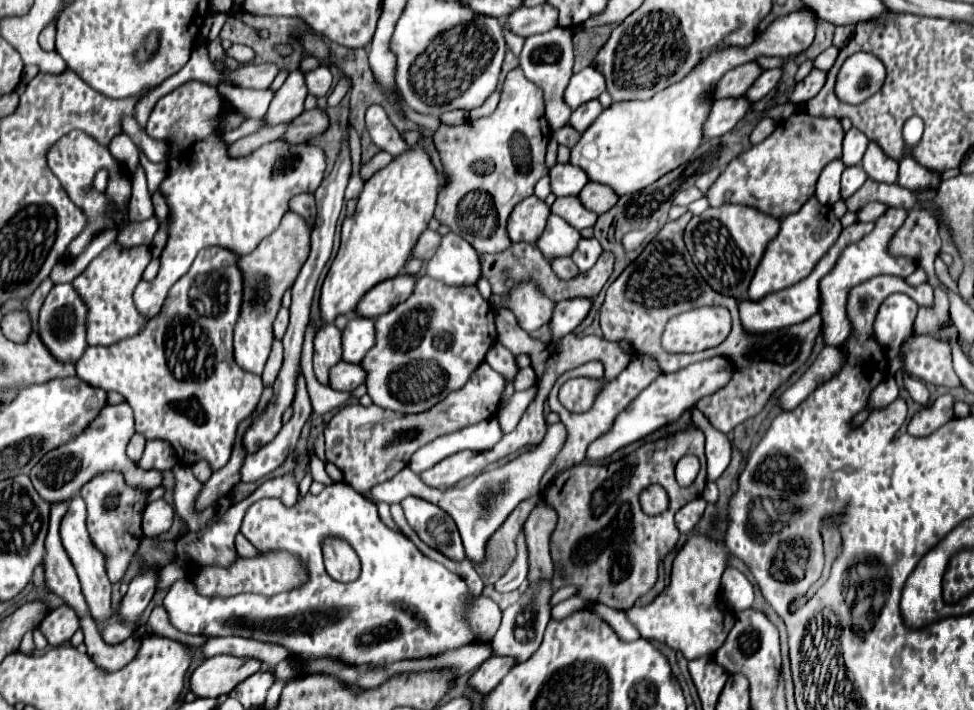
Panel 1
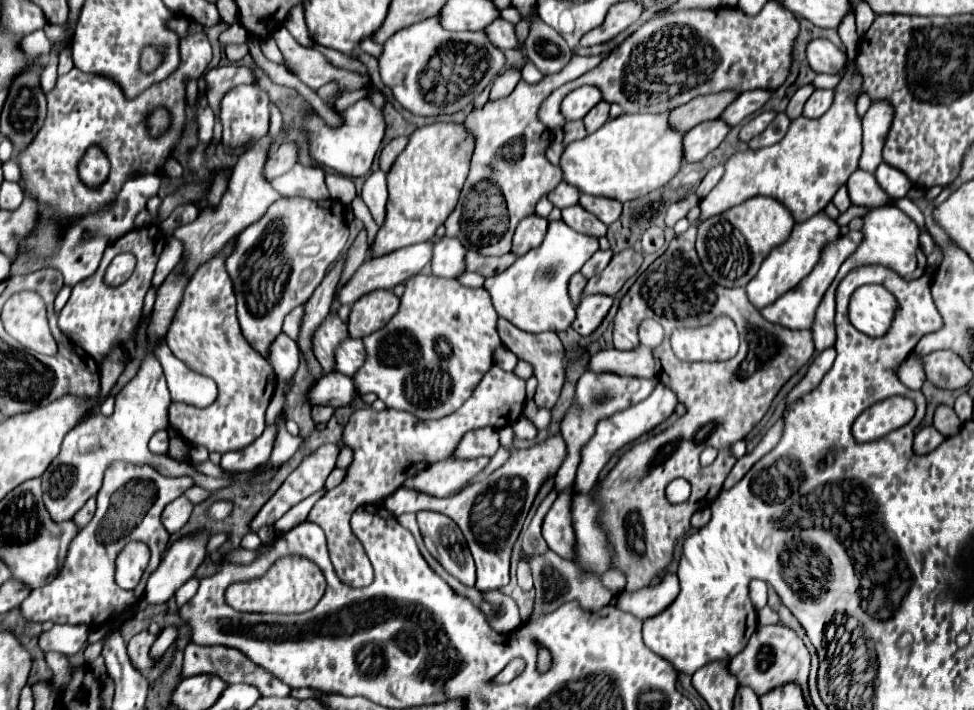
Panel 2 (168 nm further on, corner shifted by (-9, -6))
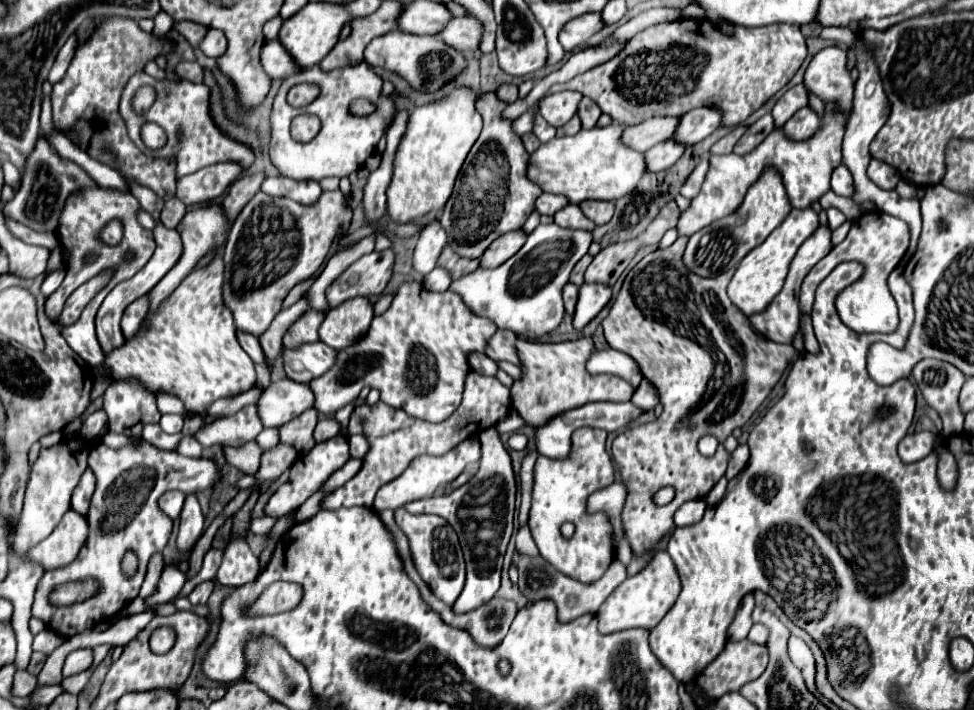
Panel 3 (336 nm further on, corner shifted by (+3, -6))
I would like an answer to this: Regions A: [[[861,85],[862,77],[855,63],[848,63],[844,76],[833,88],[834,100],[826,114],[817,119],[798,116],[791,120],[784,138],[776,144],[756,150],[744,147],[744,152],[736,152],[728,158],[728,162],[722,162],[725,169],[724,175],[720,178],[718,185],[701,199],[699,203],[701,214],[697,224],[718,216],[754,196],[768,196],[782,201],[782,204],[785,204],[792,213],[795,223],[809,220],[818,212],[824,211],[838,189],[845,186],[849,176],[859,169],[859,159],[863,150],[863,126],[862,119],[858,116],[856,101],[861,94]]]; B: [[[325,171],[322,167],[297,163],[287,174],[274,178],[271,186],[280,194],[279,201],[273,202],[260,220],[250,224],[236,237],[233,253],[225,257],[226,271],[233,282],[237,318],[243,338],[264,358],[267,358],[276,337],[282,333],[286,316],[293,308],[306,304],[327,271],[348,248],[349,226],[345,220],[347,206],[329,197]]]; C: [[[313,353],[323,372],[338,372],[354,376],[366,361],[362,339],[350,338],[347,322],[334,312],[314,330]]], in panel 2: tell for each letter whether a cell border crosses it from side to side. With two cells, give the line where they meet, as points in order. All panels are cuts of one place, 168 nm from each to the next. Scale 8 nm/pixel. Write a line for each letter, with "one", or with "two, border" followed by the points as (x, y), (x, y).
A: one
B: two, border (280, 197), (301, 196), (315, 200), (329, 197)
C: two, border (348, 337), (333, 352), (333, 370)

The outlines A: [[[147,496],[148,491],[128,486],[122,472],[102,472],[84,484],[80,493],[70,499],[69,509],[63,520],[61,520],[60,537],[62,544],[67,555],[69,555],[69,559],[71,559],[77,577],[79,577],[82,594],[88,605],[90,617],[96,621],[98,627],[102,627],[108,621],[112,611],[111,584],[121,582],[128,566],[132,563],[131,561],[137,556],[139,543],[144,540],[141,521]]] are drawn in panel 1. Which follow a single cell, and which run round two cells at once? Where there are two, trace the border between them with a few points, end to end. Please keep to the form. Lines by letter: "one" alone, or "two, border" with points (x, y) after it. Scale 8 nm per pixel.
A: two, border (79, 493), (85, 505), (85, 524), (88, 536), (103, 556), (105, 570), (111, 583)

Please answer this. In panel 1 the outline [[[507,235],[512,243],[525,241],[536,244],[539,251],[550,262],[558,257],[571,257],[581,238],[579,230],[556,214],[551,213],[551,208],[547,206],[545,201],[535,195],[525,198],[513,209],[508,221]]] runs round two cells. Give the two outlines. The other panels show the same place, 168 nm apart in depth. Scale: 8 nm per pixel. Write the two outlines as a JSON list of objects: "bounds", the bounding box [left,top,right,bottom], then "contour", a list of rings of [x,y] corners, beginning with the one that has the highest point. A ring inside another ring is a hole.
[{"bounds":[507,195,551,243],"contour":[[[532,195],[522,200],[511,212],[507,226],[507,235],[512,243],[537,243],[538,237],[545,231],[551,208],[544,200]]]},{"bounds":[536,213,580,262],"contour":[[[552,213],[549,215],[545,231],[537,239],[536,246],[546,260],[551,262],[558,257],[571,257],[580,238],[579,230]]]}]

